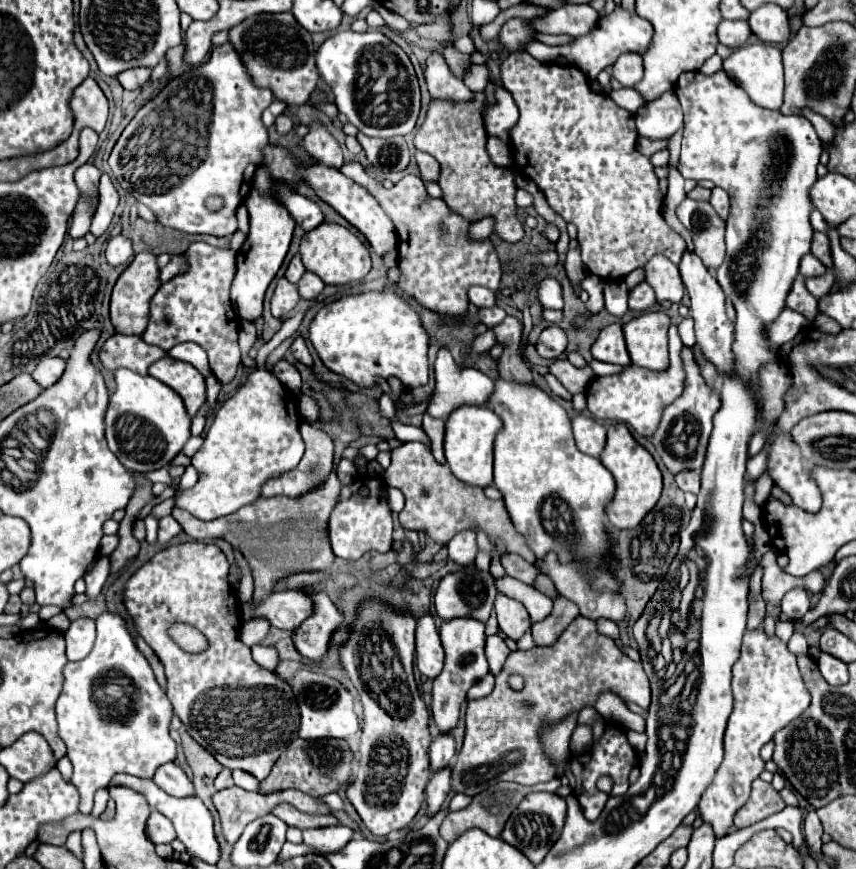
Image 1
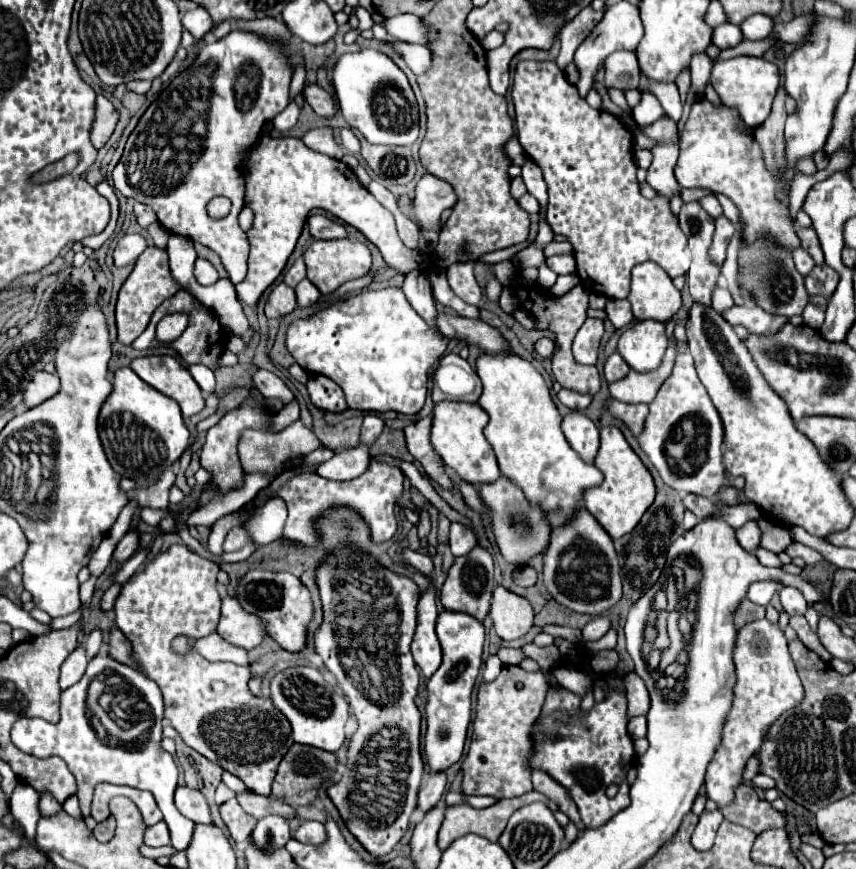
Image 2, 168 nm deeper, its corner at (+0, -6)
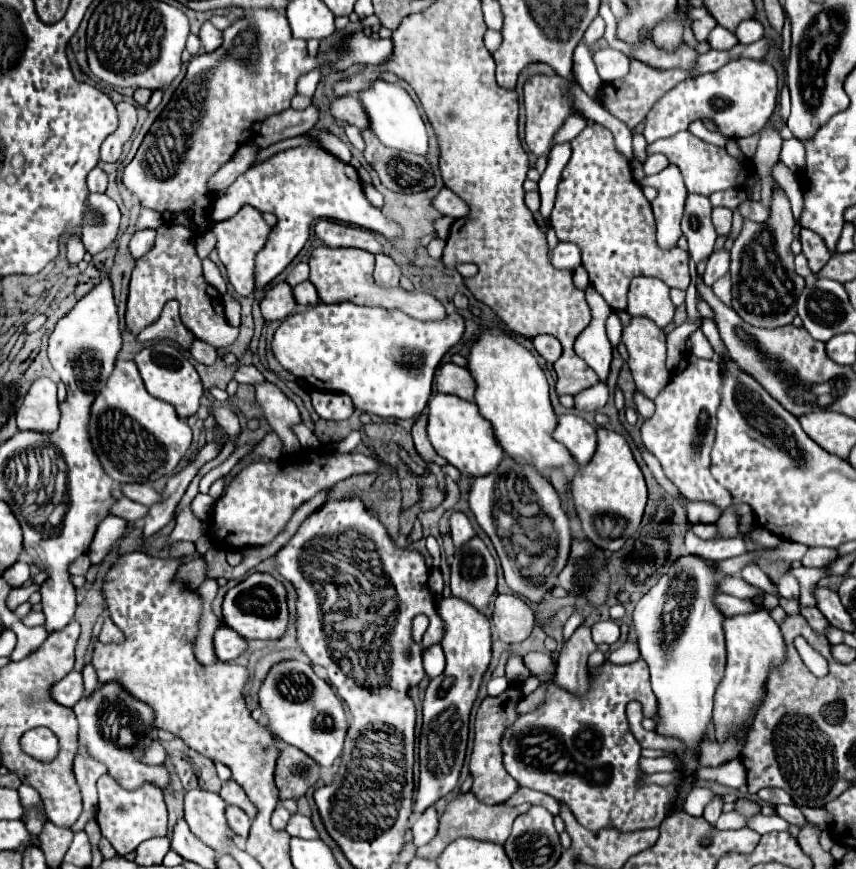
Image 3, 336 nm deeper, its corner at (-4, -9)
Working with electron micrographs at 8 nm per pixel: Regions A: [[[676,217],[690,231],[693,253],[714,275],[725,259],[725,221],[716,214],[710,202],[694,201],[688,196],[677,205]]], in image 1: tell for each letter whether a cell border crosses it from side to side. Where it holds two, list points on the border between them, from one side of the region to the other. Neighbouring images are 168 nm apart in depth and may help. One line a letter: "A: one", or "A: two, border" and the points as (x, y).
A: one

